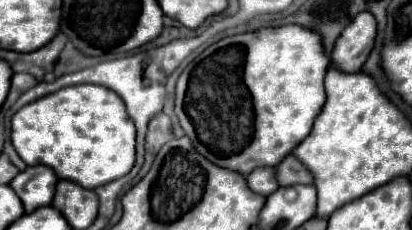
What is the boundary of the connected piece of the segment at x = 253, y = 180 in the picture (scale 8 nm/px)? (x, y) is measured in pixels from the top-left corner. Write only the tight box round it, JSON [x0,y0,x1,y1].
[247,168,277,196]

